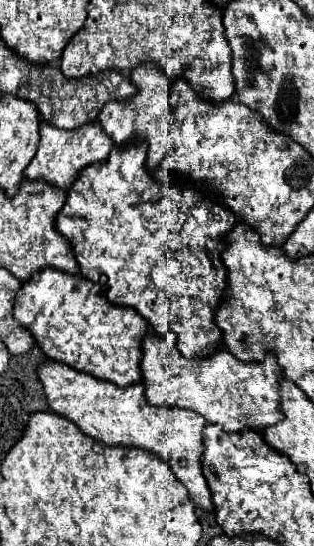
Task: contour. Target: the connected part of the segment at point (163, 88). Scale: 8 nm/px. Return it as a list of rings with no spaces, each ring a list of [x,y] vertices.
[[[146,62],[144,66],[136,66],[130,72],[132,82],[138,86],[138,92],[128,98],[126,102],[106,102],[102,112],[98,114],[98,122],[102,124],[104,132],[114,140],[114,144],[128,144],[128,142],[146,142],[148,144],[148,158],[146,166],[150,170],[158,168],[164,154],[166,154],[166,142],[168,142],[168,118],[172,114],[168,104],[170,94],[170,82],[162,68],[158,68],[154,62]]]

